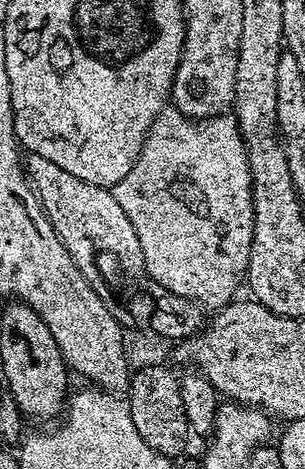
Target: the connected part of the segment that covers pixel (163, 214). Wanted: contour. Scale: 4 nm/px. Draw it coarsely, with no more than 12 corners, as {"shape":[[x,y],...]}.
{"shape":[[164,107],[110,190],[151,283],[232,303],[254,226],[235,115]]}

